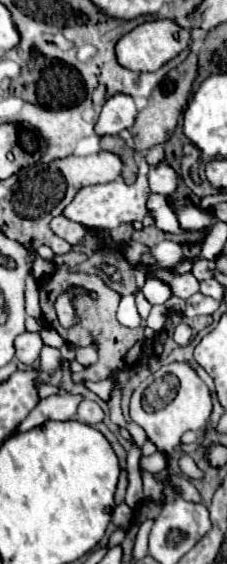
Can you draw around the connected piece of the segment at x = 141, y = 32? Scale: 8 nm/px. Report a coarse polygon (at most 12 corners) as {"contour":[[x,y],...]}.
{"contour":[[173,19],[141,23],[121,37],[117,61],[157,71],[191,43]]}

